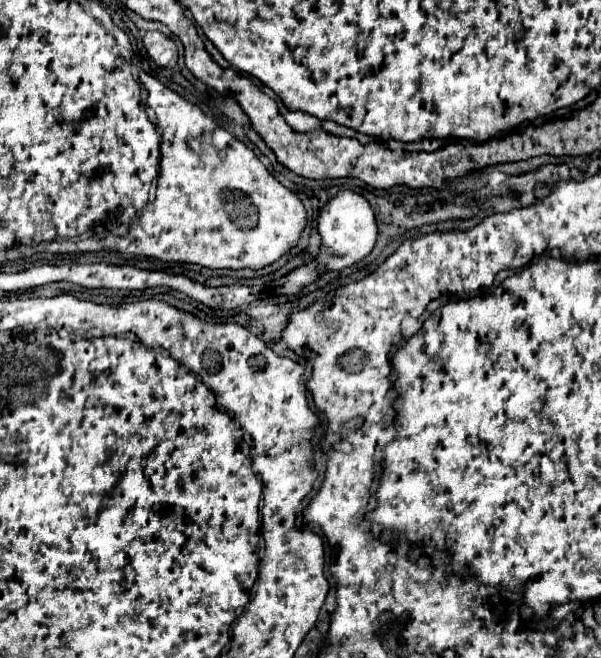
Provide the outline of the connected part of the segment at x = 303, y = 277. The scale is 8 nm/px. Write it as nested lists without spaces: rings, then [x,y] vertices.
[[[340,191],[336,197],[332,197],[320,211],[318,215],[318,233],[322,237],[322,247],[320,247],[320,255],[304,265],[294,269],[290,275],[280,279],[280,295],[298,295],[306,285],[314,283],[318,279],[318,275],[322,273],[322,269],[328,271],[344,271],[352,265],[356,265],[358,261],[366,259],[378,239],[378,227],[374,221],[374,213],[368,205],[368,201],[352,191]]]

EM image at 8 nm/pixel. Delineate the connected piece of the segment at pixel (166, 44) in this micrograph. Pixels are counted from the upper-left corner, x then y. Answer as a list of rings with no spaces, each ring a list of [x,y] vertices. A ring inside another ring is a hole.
[[[157,30],[148,31],[143,36],[143,44],[156,65],[172,69],[178,63],[178,45],[164,33]]]

